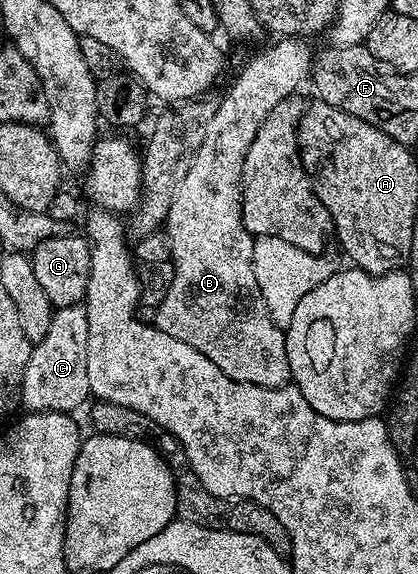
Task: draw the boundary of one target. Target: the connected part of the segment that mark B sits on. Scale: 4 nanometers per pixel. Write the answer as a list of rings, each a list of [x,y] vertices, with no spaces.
[[[281,37],[270,47],[262,46],[257,56],[237,75],[237,80],[229,87],[225,96],[220,96],[215,113],[207,125],[207,134],[203,145],[191,161],[187,177],[179,181],[177,195],[171,201],[171,209],[165,218],[163,234],[169,241],[169,259],[173,263],[173,280],[157,307],[155,325],[163,333],[191,345],[207,361],[215,361],[227,377],[240,383],[250,383],[260,387],[283,387],[290,382],[289,362],[285,332],[275,325],[269,316],[267,305],[261,296],[259,285],[255,281],[253,268],[254,236],[243,225],[241,220],[241,174],[247,149],[259,133],[259,125],[279,101],[290,98],[301,82],[311,75],[311,64],[314,52],[309,52],[308,42],[297,37]]]

